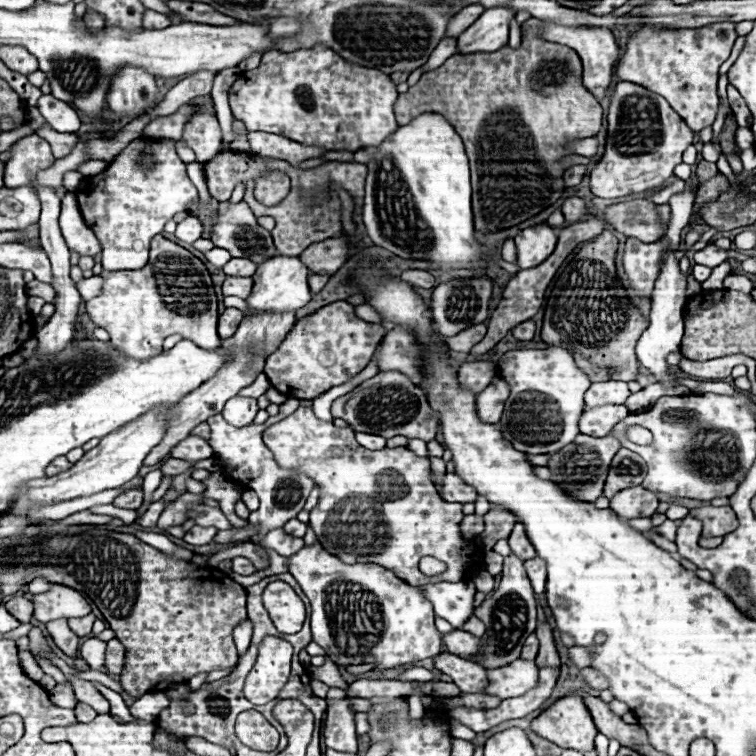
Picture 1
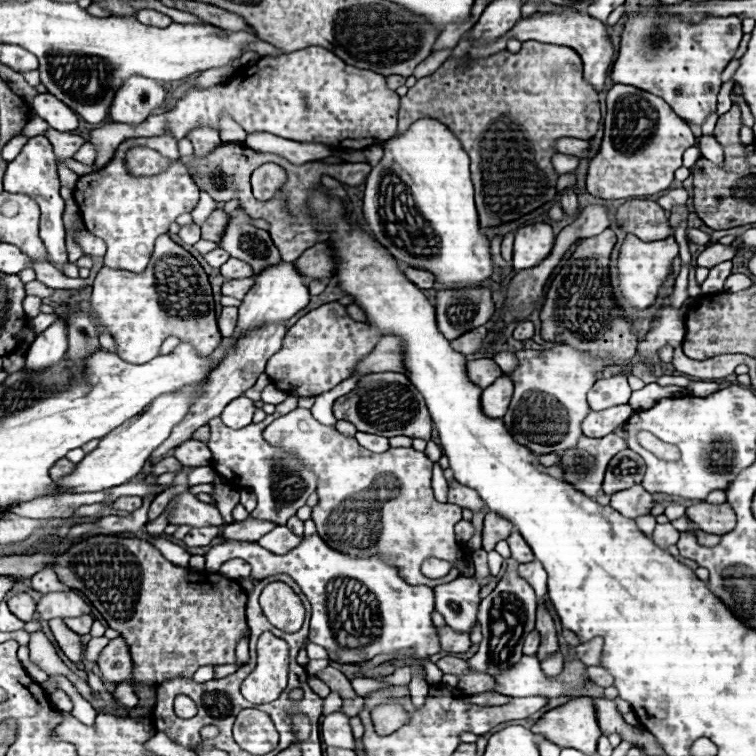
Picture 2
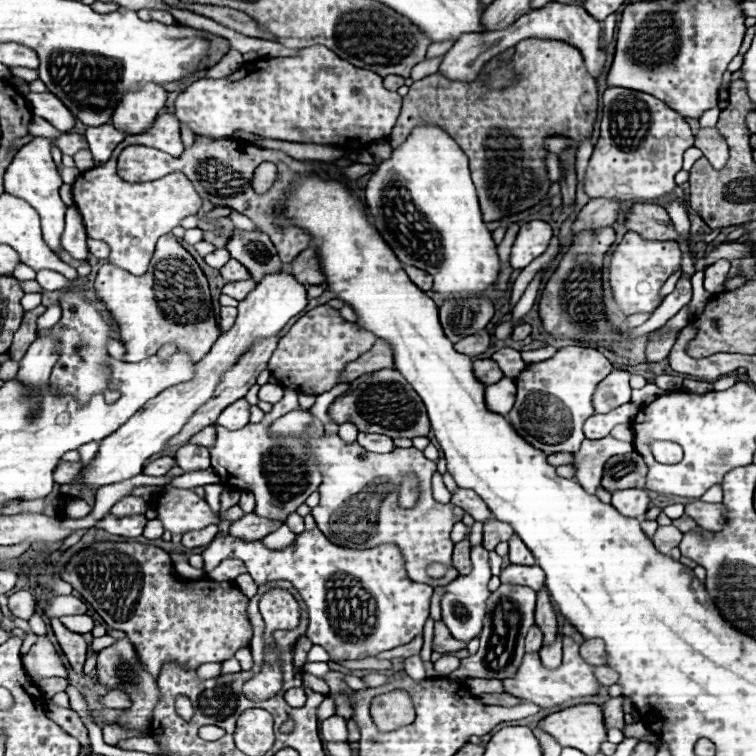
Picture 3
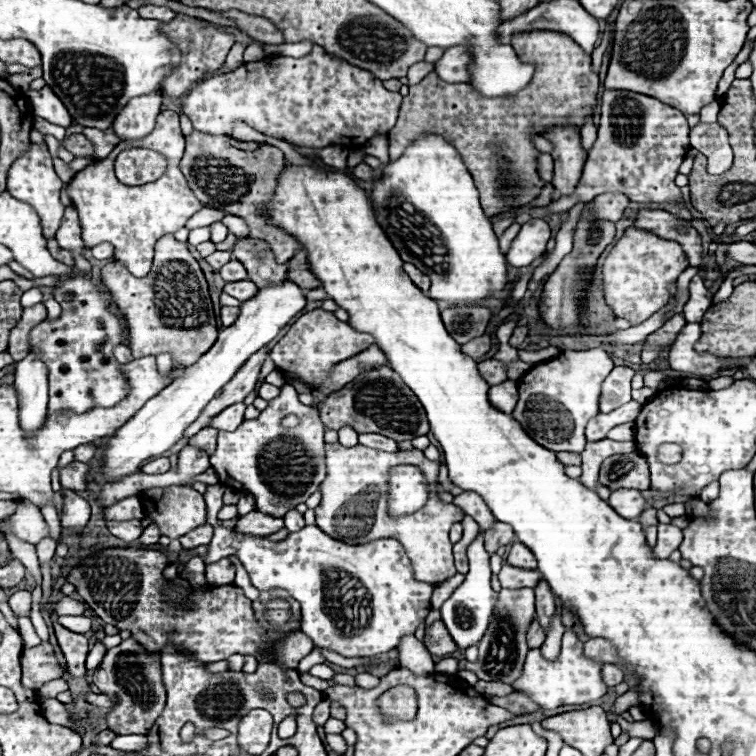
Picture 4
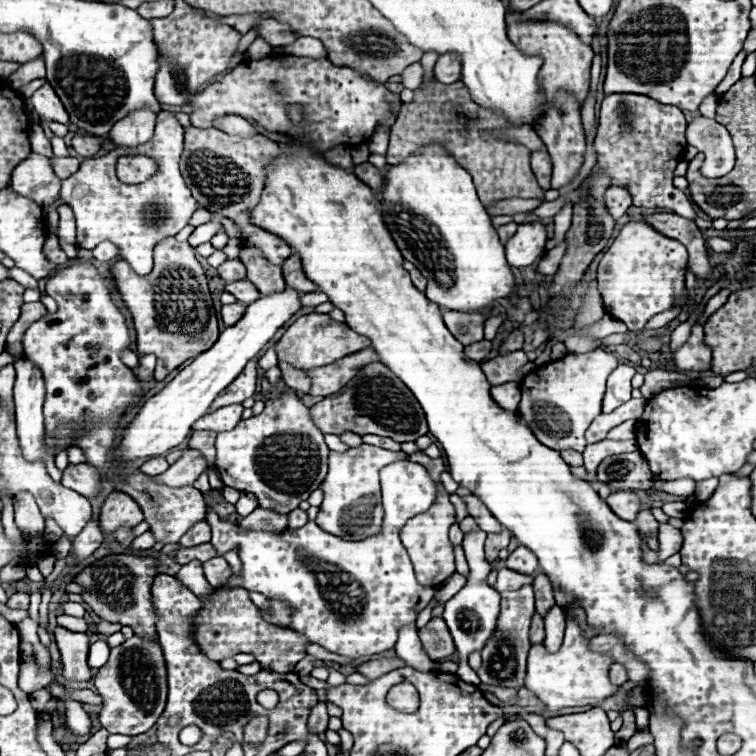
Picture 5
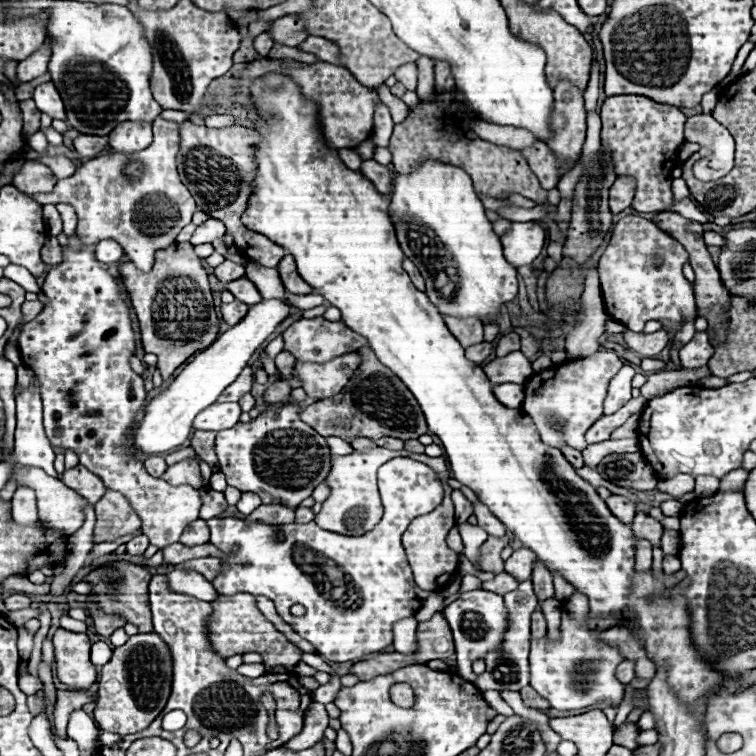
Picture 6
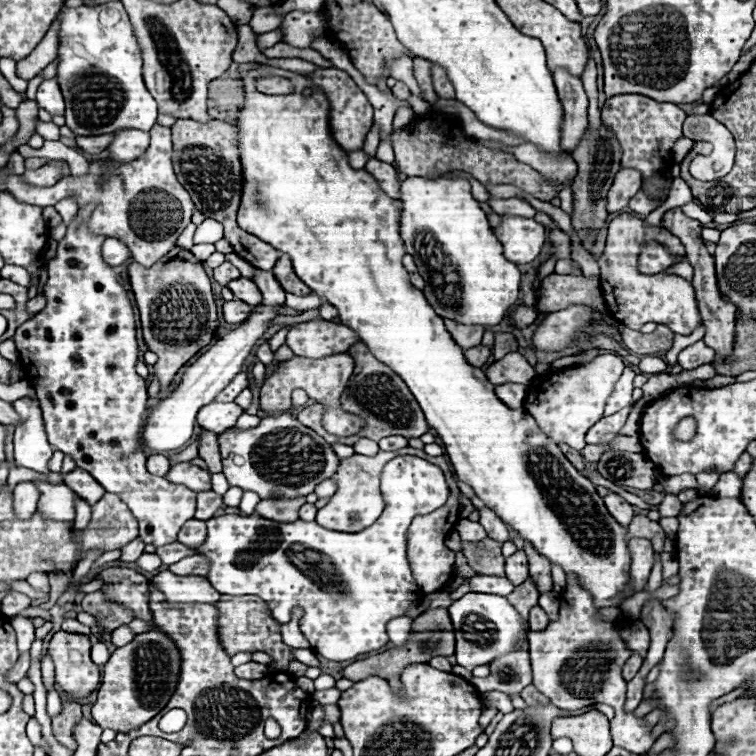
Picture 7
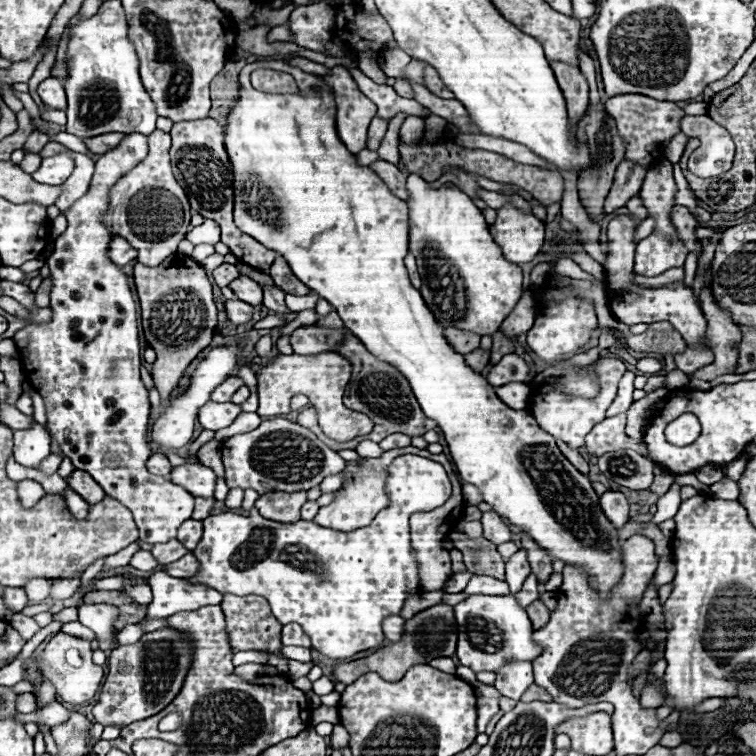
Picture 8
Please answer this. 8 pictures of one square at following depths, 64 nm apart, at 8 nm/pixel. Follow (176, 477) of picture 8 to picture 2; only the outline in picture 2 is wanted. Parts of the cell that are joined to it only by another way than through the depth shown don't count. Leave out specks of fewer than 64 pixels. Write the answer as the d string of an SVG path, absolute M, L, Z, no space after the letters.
M188 440L174 450L174 458L186 468L198 468L198 466L208 466L212 454L204 442Z

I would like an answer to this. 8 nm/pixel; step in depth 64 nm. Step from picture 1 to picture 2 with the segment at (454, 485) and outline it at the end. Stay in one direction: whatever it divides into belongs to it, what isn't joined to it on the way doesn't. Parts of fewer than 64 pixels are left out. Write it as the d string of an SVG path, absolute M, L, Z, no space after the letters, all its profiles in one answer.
M456 480L450 484L450 492L448 492L448 502L452 504L458 504L462 508L470 508L474 514L480 512L484 508L484 502L482 498L478 498L476 490L470 490L462 484L458 484Z

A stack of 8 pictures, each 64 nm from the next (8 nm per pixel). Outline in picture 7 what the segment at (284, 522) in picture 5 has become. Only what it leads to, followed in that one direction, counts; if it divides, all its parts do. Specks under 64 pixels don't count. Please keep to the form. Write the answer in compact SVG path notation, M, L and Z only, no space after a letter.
M270 498L260 500L256 504L256 512L262 518L276 522L294 522L298 520L298 510L306 502L306 498Z

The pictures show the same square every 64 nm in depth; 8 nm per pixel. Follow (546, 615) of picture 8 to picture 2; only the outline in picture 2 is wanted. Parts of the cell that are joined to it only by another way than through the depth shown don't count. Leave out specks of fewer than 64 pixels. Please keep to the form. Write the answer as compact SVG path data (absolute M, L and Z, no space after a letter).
M532 630L528 636L526 636L526 642L524 642L524 654L528 656L534 656L538 652L538 646L540 646L540 634L536 630Z

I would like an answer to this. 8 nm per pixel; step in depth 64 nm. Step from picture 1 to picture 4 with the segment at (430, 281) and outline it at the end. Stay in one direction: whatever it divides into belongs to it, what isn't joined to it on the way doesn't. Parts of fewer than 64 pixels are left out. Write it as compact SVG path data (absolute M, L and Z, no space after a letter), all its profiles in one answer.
M404 264L404 270L410 274L410 278L412 278L412 282L422 290L422 292L428 292L428 288L430 288L430 280L414 266L414 264Z

